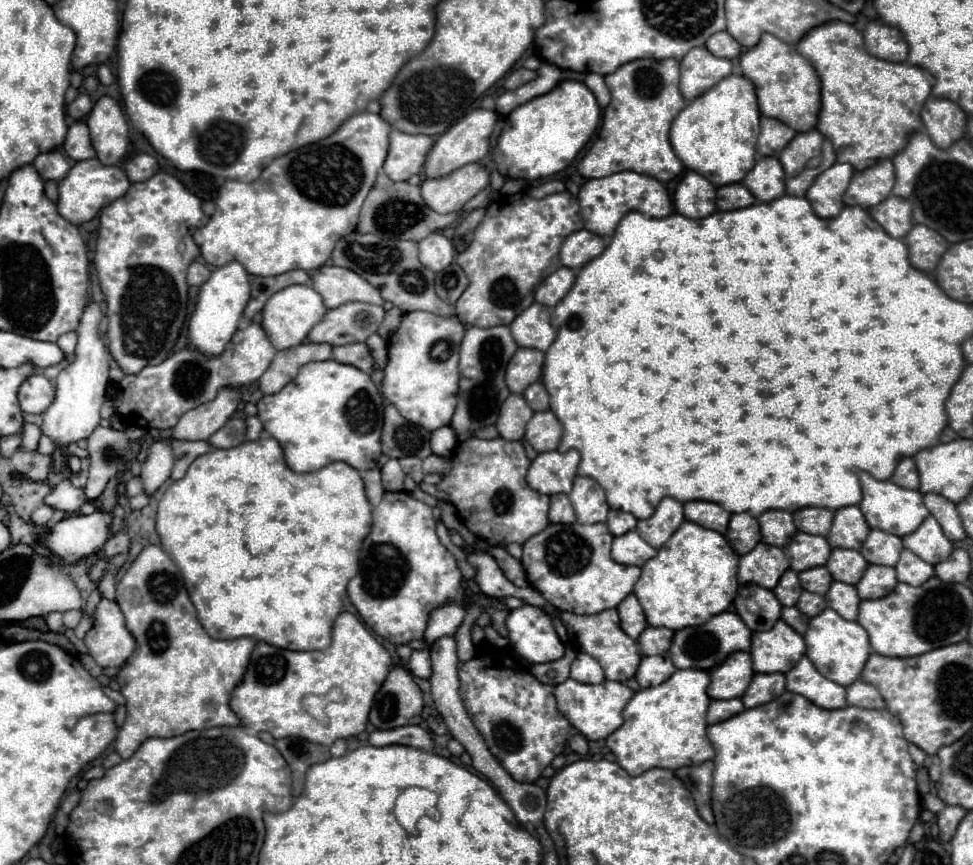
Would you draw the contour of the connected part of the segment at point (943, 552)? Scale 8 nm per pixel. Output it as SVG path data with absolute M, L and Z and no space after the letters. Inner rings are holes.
M928 516L922 522L922 526L916 532L904 536L902 542L904 542L904 548L912 550L928 564L938 564L940 560L946 560L954 550L952 542L944 536L934 516Z

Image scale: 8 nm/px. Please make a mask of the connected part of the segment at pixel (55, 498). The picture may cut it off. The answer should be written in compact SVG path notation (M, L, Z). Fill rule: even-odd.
M62 480L56 486L52 486L44 502L54 510L62 510L64 518L72 518L72 516L80 516L78 510L86 502L86 496L84 496L84 488L76 488L72 486L70 480Z

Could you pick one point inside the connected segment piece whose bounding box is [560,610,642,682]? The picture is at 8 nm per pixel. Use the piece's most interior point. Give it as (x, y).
(600, 635)

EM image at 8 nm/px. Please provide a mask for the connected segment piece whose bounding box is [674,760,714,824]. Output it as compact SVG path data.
M710 760L704 764L694 764L694 766L684 766L684 768L674 770L674 776L690 790L690 794L694 796L694 802L698 806L698 814L708 824L714 824L714 816L712 816L712 808L710 808L712 770L714 770L714 764Z

